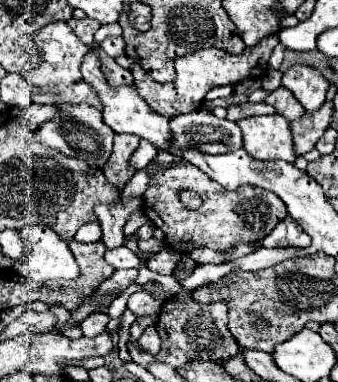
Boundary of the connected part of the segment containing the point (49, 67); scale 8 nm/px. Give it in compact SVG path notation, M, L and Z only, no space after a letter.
M51 23L45 29L33 33L33 41L41 55L41 67L37 71L25 73L27 81L31 81L37 87L45 85L73 85L81 81L81 63L85 55L89 53L89 47L85 47L67 27L67 23Z

